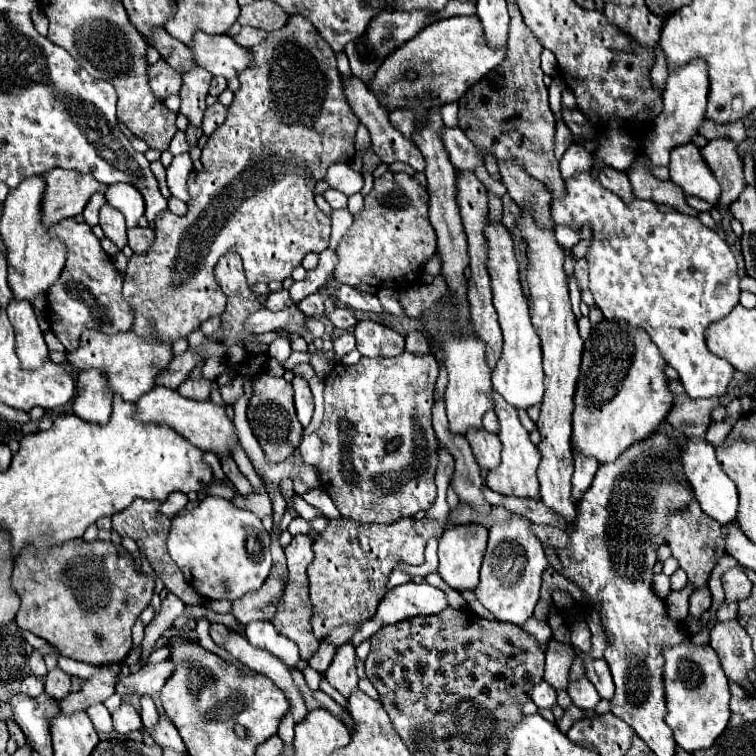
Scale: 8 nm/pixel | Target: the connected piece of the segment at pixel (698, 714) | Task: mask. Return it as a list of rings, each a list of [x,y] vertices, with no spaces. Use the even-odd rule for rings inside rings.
[[[675,645],[665,649],[665,699],[667,725],[675,733],[675,741],[689,753],[709,749],[729,723],[729,685],[721,669],[721,661],[713,647]]]

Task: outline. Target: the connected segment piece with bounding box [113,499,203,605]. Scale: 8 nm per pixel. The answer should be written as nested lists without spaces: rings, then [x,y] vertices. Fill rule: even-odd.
[[[135,499],[127,509],[123,509],[123,511],[119,511],[119,513],[113,515],[113,529],[115,529],[121,537],[123,537],[123,535],[129,535],[131,539],[137,541],[139,547],[143,547],[145,557],[149,559],[153,571],[157,573],[157,577],[165,583],[165,587],[167,587],[171,593],[175,593],[177,597],[181,597],[181,601],[187,603],[187,605],[201,605],[203,599],[185,583],[185,577],[183,577],[181,569],[177,569],[175,561],[169,557],[169,551],[167,551],[165,541],[167,541],[167,535],[169,535],[171,517],[167,517],[167,515],[163,515],[163,513],[159,511],[161,505],[163,505],[161,501]]]

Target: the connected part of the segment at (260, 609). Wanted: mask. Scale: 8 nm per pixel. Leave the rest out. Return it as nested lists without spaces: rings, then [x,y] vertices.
[[[279,491],[269,493],[273,501],[273,531],[271,531],[271,553],[273,553],[273,569],[267,577],[265,585],[259,591],[247,593],[245,597],[233,601],[231,615],[243,625],[251,621],[271,621],[275,615],[275,607],[283,597],[285,589],[285,577],[287,577],[287,563],[283,547],[279,545],[279,523],[285,513],[285,499]]]

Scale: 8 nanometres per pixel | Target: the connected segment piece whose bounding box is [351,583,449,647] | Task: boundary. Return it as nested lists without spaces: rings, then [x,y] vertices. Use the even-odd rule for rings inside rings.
[[[429,583],[399,585],[385,593],[385,597],[379,603],[377,615],[359,625],[351,643],[357,647],[361,645],[361,641],[369,639],[385,625],[399,623],[403,619],[411,619],[417,615],[437,615],[447,607],[447,595]]]

